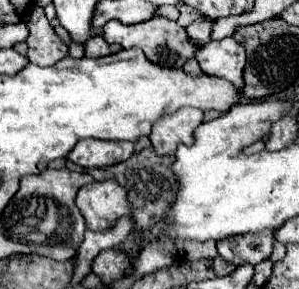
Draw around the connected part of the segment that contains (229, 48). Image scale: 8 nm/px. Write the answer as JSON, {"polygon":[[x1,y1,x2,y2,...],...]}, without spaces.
{"polygon":[[232,37,220,41,208,41,198,49,194,57,204,73,226,77,230,83,234,83,236,89,242,89,244,85,242,71,246,63,246,53,242,45,236,43]]}

